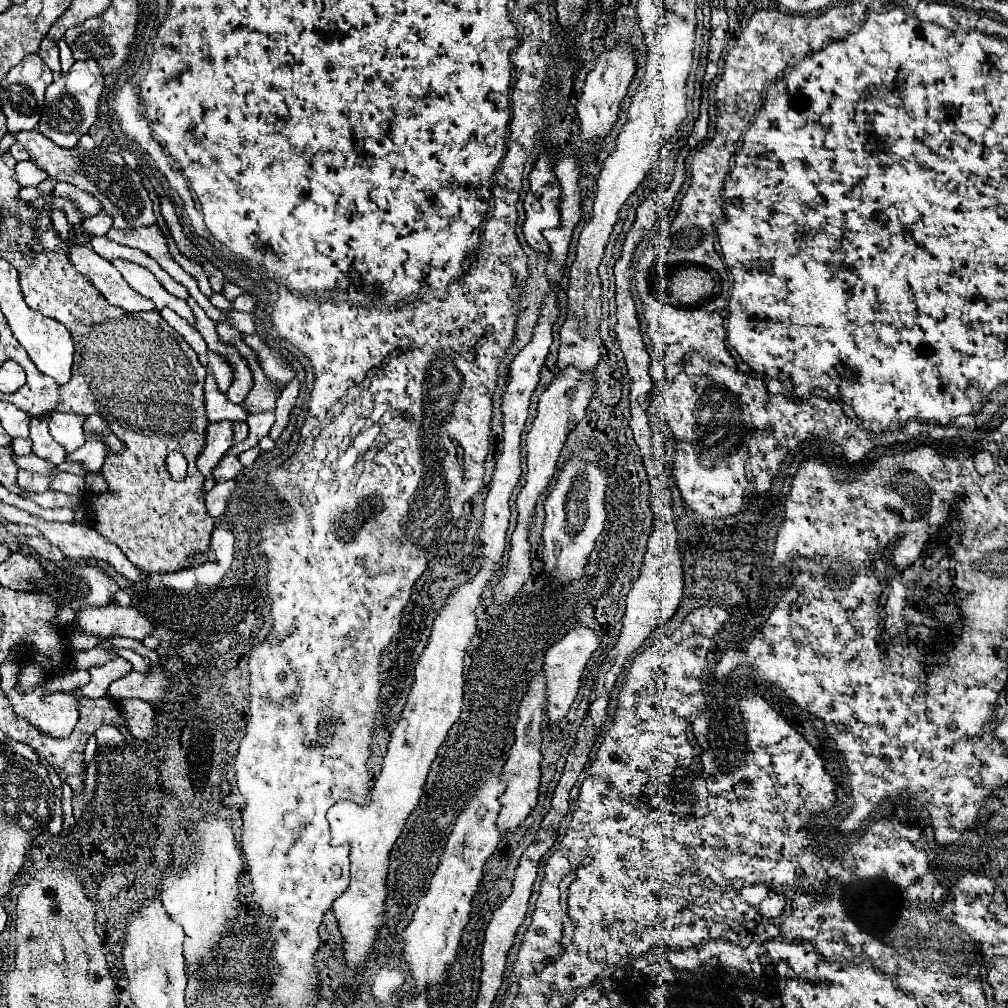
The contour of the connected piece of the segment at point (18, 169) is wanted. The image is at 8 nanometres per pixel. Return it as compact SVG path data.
M27 160L27 162L17 162L17 166L15 166L15 180L21 186L37 186L43 180L47 180L47 174L41 172L41 168L37 168L37 164Z

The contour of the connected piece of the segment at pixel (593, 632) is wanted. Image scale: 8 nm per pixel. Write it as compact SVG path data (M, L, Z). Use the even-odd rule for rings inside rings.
M575 628L575 630L569 630L559 642L555 642L547 650L545 662L543 662L543 672L547 676L547 718L551 722L563 720L565 714L569 712L569 708L577 696L577 690L581 686L581 676L585 672L587 660L599 648L601 640L603 640L601 628Z

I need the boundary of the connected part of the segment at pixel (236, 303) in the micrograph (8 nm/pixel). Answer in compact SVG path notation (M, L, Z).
M241 294L237 296L233 302L231 302L233 310L239 310L239 312L253 312L255 308L255 298L251 294Z

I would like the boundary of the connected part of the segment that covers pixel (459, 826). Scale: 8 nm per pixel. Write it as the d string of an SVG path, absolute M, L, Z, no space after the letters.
M491 774L491 778L487 778L487 782L477 790L473 800L457 816L449 840L445 844L445 852L441 854L439 866L431 878L429 892L419 900L413 920L403 932L405 960L417 982L415 992L429 990L429 998L435 996L435 990L431 990L429 986L441 984L437 970L447 970L447 966L455 960L461 932L469 922L471 900L483 878L485 862L491 858L491 854L495 852L501 840L495 822L501 810L499 796L503 792L505 792L505 780L501 778L501 774Z

